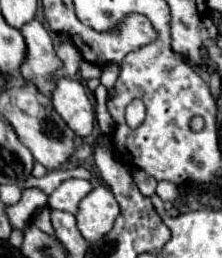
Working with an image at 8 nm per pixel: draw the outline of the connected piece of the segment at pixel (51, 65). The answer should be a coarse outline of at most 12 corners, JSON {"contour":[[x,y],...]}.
{"contour":[[39,20],[25,24],[21,76],[51,98],[53,72],[63,66]]}

